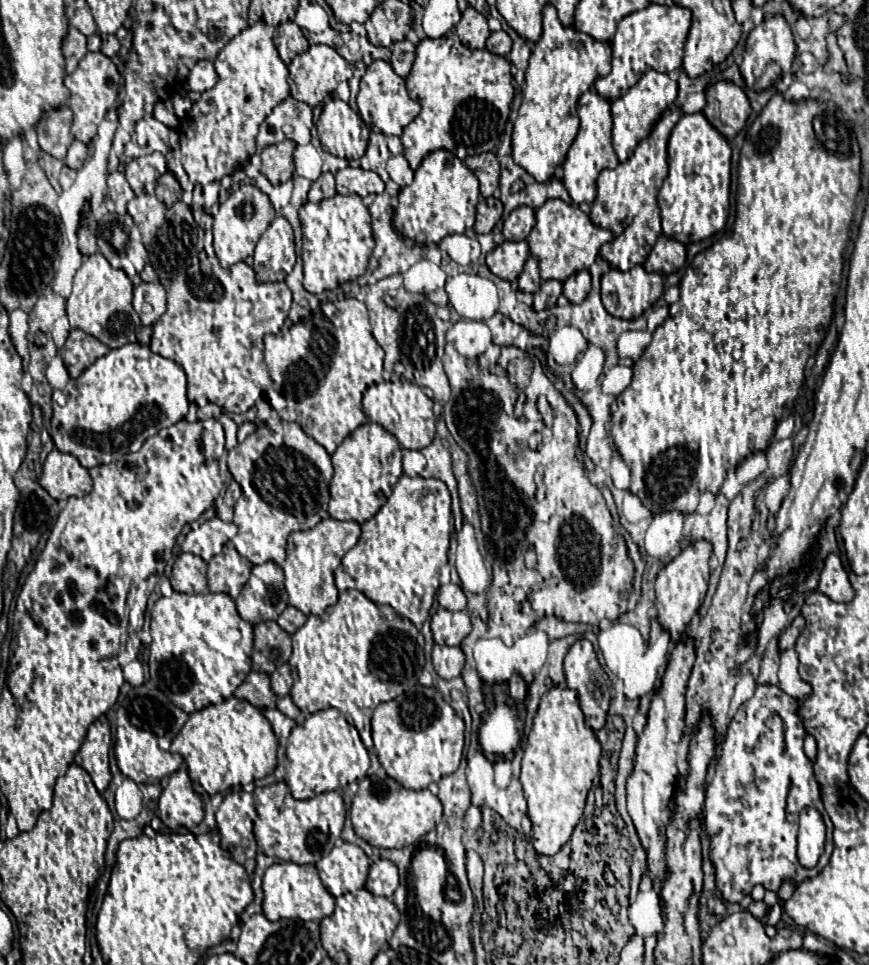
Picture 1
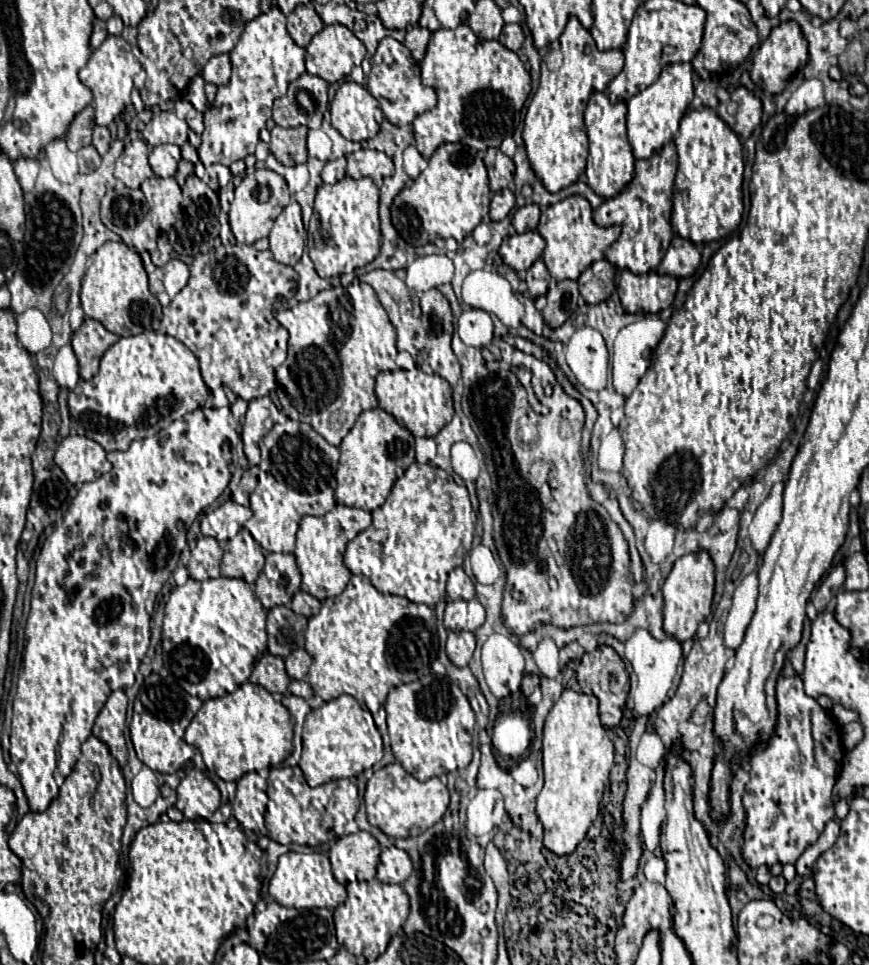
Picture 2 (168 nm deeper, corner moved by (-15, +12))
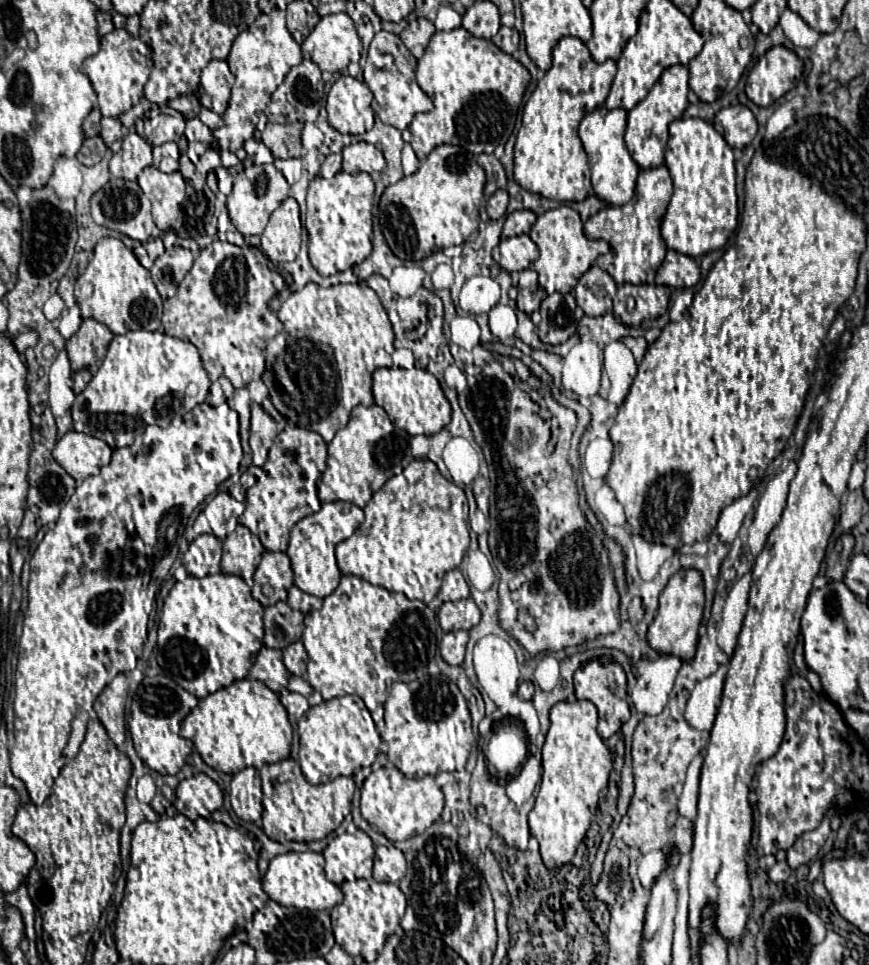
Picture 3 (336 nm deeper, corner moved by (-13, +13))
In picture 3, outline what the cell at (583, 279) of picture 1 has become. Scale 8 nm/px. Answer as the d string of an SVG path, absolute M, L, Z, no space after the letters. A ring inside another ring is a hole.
M593 265L577 283L575 287L575 299L577 305L585 311L589 317L601 317L611 311L611 301L615 297L615 281L609 273Z

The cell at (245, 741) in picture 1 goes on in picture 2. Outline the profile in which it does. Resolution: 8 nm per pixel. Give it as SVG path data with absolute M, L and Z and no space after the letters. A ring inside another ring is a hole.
M245 682L233 694L225 694L223 698L211 698L203 702L201 710L187 726L183 740L199 748L207 770L215 770L215 774L225 782L231 782L231 780L235 782L247 772L281 764L293 752L293 724L291 724L289 710L281 702L275 702L273 696L263 686Z

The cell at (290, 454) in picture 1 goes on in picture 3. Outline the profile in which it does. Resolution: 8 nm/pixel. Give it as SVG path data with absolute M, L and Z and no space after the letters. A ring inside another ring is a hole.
M285 427L273 441L269 449L267 463L263 471L269 479L257 479L257 487L249 487L245 495L245 511L241 523L257 535L267 551L285 551L289 545L291 527L321 509L317 497L317 481L325 471L327 443L315 431L301 427Z

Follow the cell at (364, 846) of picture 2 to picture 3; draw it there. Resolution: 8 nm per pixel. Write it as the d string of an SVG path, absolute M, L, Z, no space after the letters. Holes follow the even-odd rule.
M357 829L357 833L343 833L329 841L323 849L325 857L325 873L327 879L335 885L341 885L347 879L347 873L353 877L371 879L375 845L367 833Z

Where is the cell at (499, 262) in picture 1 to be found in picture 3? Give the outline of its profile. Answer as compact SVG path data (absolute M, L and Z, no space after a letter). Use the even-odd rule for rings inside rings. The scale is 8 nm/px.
M529 235L509 237L501 239L499 243L499 265L505 271L523 271L531 267L531 263L537 259L537 245L531 241Z

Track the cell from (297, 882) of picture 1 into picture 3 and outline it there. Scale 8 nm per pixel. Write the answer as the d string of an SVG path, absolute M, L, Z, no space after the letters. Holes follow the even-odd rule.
M305 851L305 853L283 853L277 855L263 877L263 891L283 907L297 907L297 909L311 909L311 911L331 911L335 905L343 901L341 889L325 877L323 871L325 859L321 853Z

